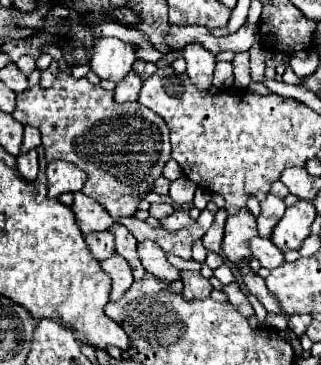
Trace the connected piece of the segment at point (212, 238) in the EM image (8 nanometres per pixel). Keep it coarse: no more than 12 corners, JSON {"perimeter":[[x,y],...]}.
{"perimeter":[[218,209],[202,237],[208,251],[222,255],[222,235],[228,213]]}

